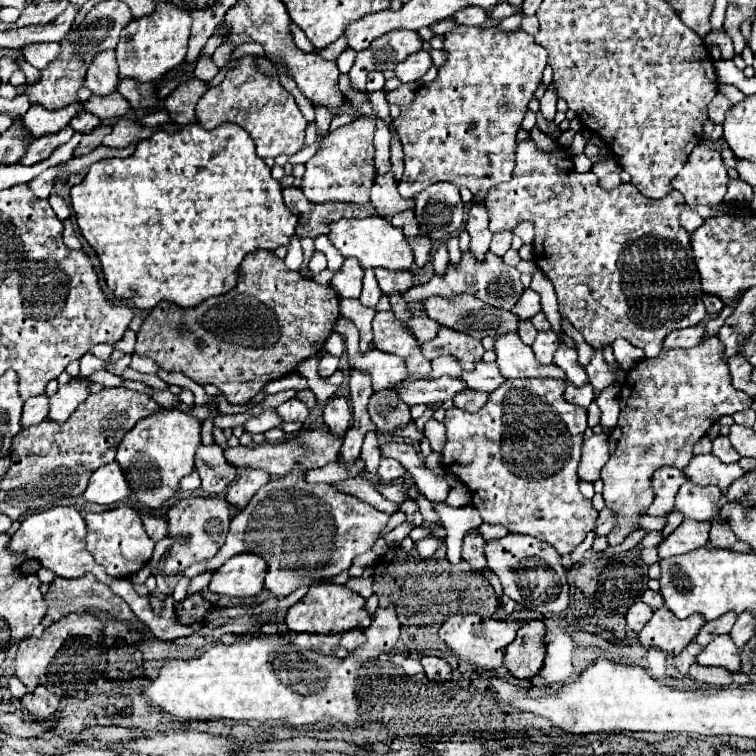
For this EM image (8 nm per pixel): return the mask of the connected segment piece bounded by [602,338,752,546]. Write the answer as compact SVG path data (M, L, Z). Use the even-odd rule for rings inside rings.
M710 338L694 348L662 350L656 358L640 360L638 366L626 374L624 388L620 390L620 418L608 438L610 460L602 468L602 480L604 480L602 496L606 500L606 506L612 508L620 518L618 524L608 534L608 542L612 546L620 544L632 530L638 528L636 518L644 514L644 510L652 504L654 500L654 492L650 486L652 474L660 466L674 466L682 470L692 458L694 444L708 432L710 424L714 424L724 414L732 416L734 412L748 410L752 406L752 398L748 394L742 394L740 390L732 388L728 364L720 356L722 350L724 346L718 342L718 338Z

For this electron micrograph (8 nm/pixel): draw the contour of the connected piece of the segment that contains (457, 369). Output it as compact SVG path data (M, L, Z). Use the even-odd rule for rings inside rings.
M452 356L434 358L432 360L432 374L430 374L430 378L440 378L442 374L458 378L462 374L462 364L456 358L452 358Z

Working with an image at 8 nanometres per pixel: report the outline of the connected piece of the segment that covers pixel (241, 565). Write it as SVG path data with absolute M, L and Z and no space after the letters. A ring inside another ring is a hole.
M236 554L220 566L210 582L210 592L224 596L258 596L264 588L266 562L256 554Z

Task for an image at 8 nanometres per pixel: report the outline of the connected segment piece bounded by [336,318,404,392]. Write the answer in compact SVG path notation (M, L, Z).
M340 318L336 322L336 332L344 336L346 350L348 350L348 366L350 370L358 370L362 374L368 374L372 378L374 392L384 388L394 388L404 378L404 362L392 354L384 354L376 348L362 352L358 346L360 334L352 332L352 322L346 318Z

